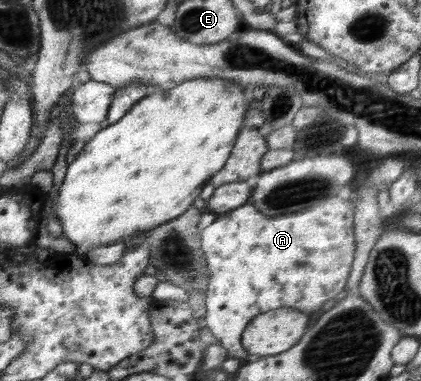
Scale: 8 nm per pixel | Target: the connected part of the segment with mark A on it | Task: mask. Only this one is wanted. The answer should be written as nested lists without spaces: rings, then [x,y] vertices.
[[[328,197],[302,211],[282,216],[264,216],[252,203],[216,216],[214,222],[204,229],[202,252],[207,257],[208,281],[206,327],[228,351],[228,358],[241,362],[250,356],[242,344],[243,333],[256,316],[263,312],[286,307],[300,312],[316,312],[322,304],[347,286],[355,256],[354,229],[355,203],[352,198]]]

